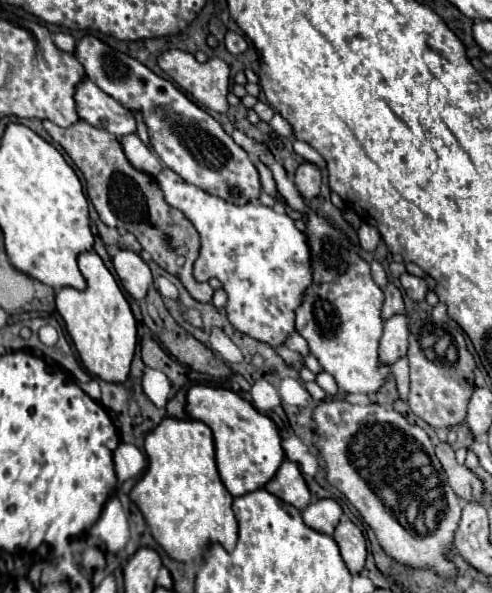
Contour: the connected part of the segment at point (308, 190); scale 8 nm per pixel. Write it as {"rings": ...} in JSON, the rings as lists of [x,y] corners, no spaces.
{"rings":[[[302,163],[296,171],[296,187],[302,193],[306,201],[316,197],[320,193],[320,183],[322,183],[322,169],[316,163]]]}

